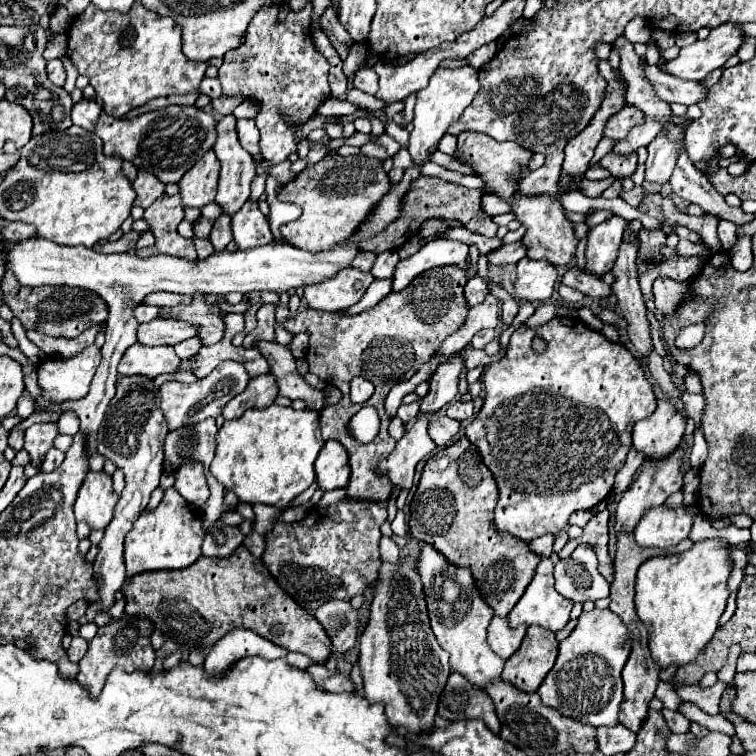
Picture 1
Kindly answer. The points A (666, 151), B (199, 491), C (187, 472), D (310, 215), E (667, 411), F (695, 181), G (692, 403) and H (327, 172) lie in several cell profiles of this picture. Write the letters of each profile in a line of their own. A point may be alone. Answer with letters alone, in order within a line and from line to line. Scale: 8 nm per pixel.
A
B C
D H
E
F
G

